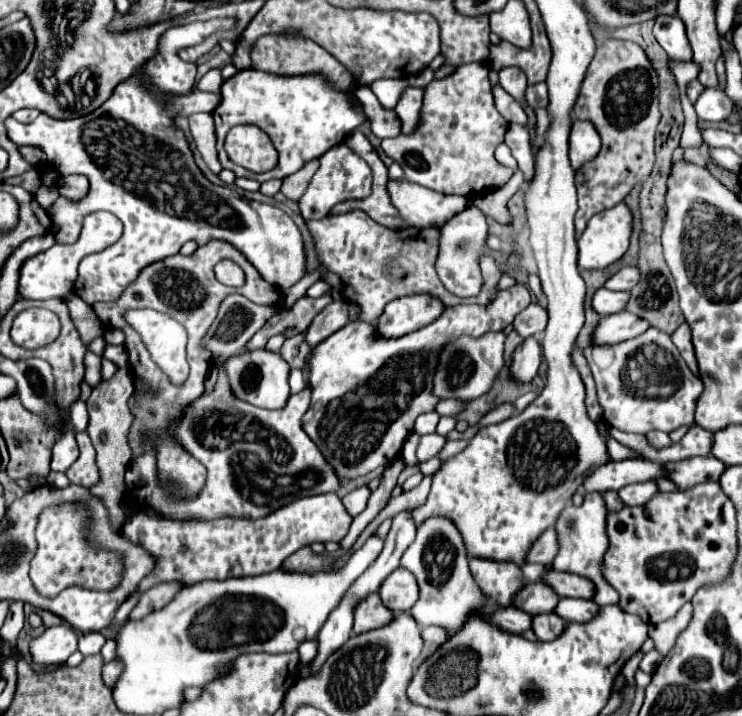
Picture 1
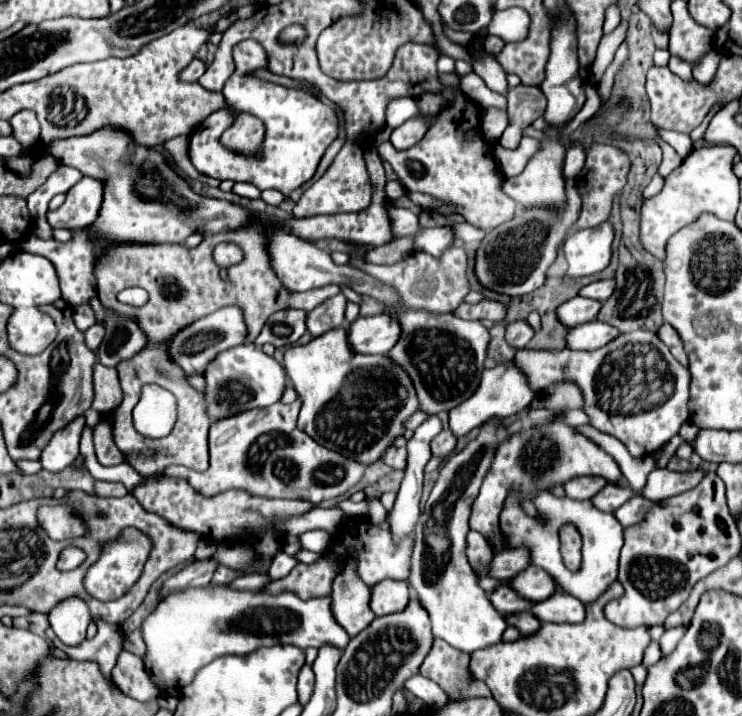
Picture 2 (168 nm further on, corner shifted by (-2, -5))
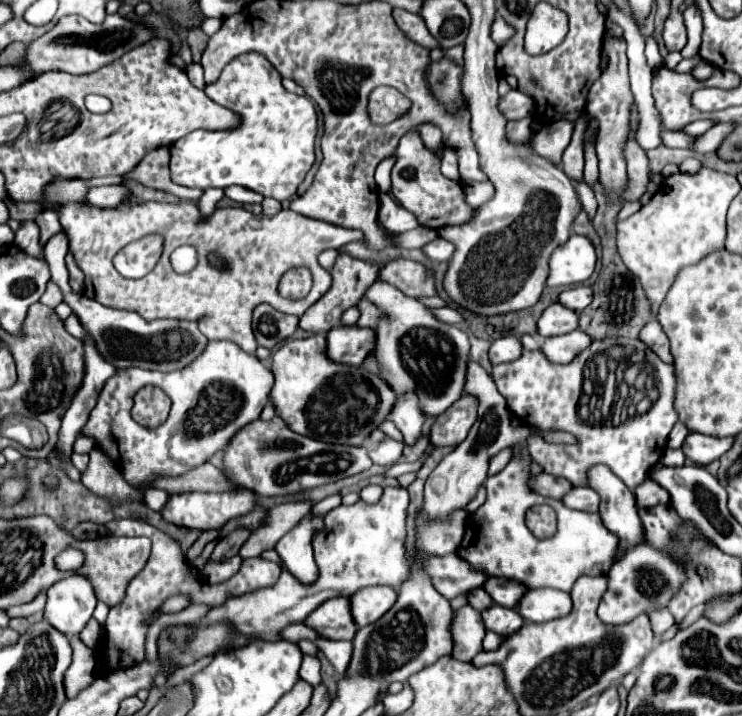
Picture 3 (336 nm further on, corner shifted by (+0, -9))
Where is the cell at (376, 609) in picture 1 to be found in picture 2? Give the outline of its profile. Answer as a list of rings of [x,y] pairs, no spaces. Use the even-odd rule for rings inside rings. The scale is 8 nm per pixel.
[[[348,559],[332,583],[332,613],[350,637],[368,627],[376,615],[370,609],[372,589],[356,577],[356,559]]]

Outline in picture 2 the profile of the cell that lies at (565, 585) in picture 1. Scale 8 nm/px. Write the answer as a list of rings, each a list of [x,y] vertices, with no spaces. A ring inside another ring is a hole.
[[[536,565],[522,573],[518,573],[512,579],[512,589],[518,591],[524,599],[528,601],[544,601],[548,597],[552,597],[554,593],[560,593],[560,587],[556,585],[554,577],[548,577],[548,573],[544,573],[544,569],[536,569]]]

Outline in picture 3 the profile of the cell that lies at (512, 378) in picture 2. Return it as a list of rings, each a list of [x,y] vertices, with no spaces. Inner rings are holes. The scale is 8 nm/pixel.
[[[464,395],[460,397],[446,413],[440,413],[430,429],[430,443],[434,447],[444,447],[444,445],[458,445],[462,439],[466,439],[470,427],[476,421],[476,411],[478,411],[478,399]]]

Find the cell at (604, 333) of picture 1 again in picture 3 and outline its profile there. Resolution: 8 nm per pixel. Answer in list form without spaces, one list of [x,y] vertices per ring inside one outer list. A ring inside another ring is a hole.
[[[576,329],[576,331],[570,331],[566,335],[558,335],[558,337],[546,339],[540,349],[552,363],[568,363],[580,351],[584,351],[590,343],[592,343],[592,339],[586,333]]]

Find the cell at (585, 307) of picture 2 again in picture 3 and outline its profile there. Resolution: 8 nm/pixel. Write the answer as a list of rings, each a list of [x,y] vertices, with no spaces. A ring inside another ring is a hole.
[[[560,303],[550,305],[538,319],[536,323],[536,331],[542,339],[546,337],[554,337],[554,335],[564,335],[570,333],[578,327],[578,315],[566,307],[562,307]]]

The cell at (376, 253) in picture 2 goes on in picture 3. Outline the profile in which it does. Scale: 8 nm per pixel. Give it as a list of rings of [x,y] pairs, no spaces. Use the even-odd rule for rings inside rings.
[[[338,255],[330,269],[330,275],[332,275],[330,289],[300,317],[300,327],[310,333],[328,333],[340,321],[340,315],[364,297],[366,289],[376,281],[376,273],[378,273],[378,267],[368,261],[360,261],[350,255]]]

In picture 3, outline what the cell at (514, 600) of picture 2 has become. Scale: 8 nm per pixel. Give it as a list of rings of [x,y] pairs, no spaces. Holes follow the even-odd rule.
[[[480,587],[468,591],[466,597],[468,597],[468,605],[474,607],[474,609],[478,609],[478,611],[484,611],[484,609],[488,609],[488,607],[494,603],[494,601],[490,599],[490,595],[488,595],[484,589],[480,589]]]

